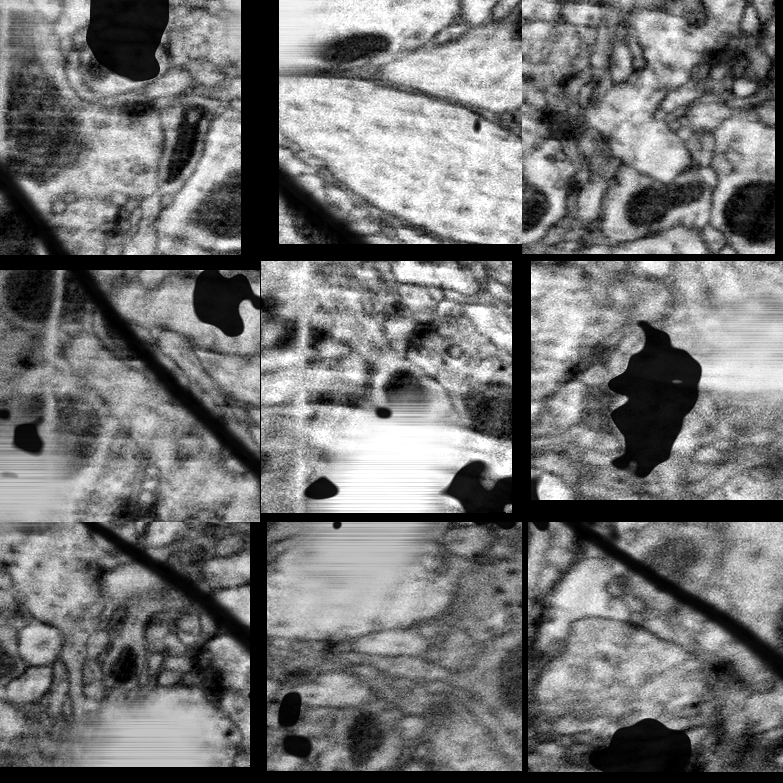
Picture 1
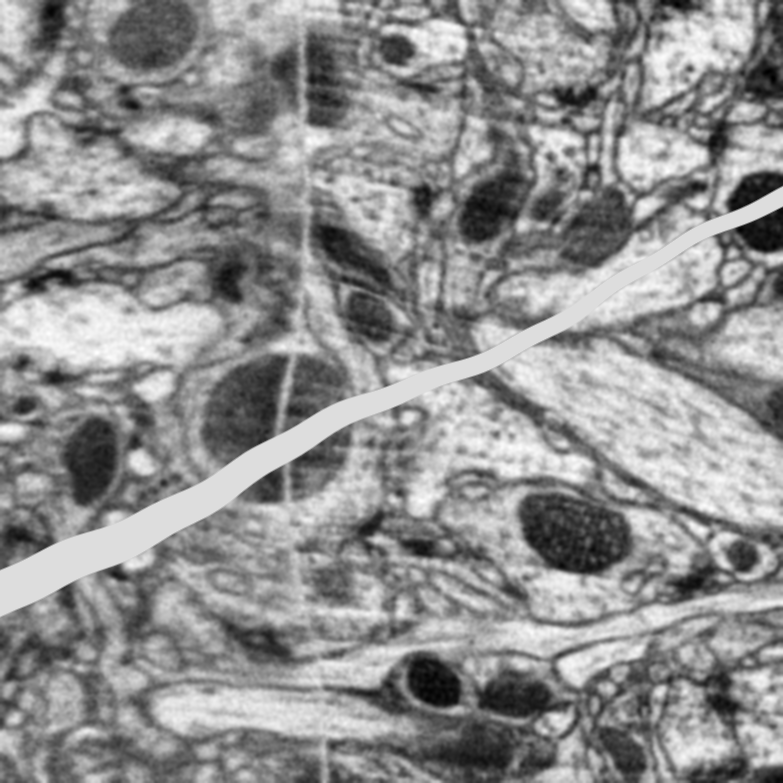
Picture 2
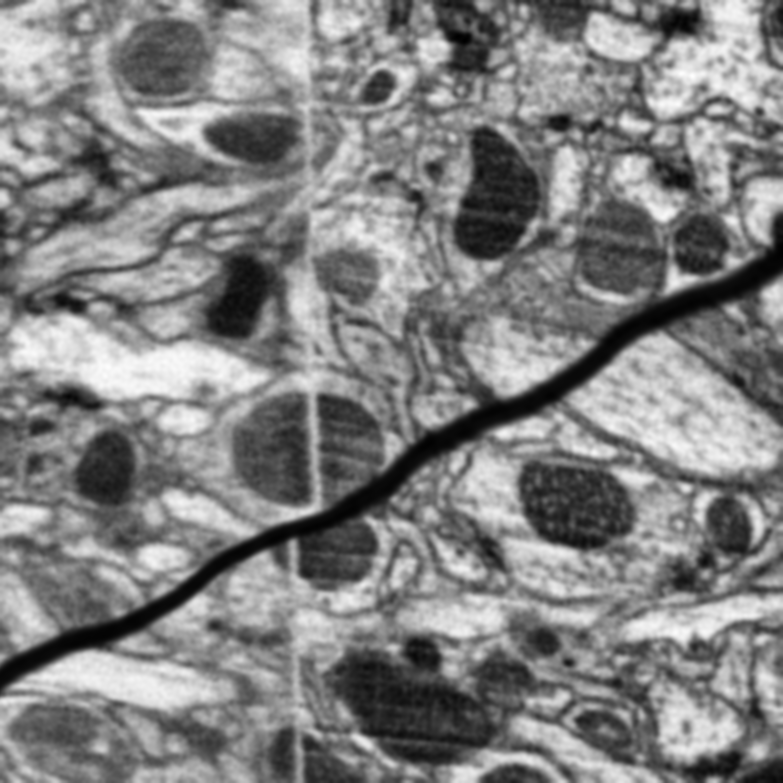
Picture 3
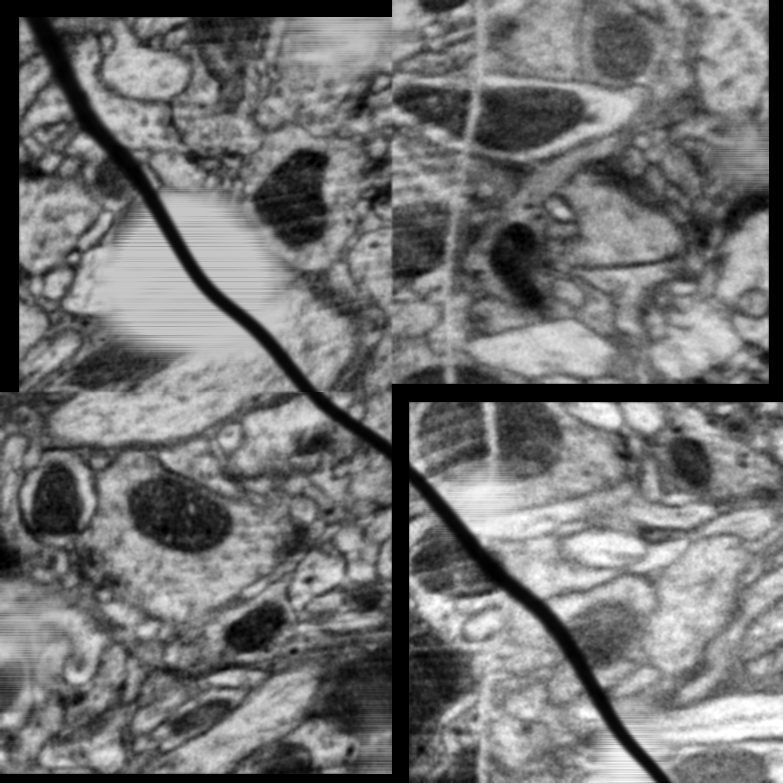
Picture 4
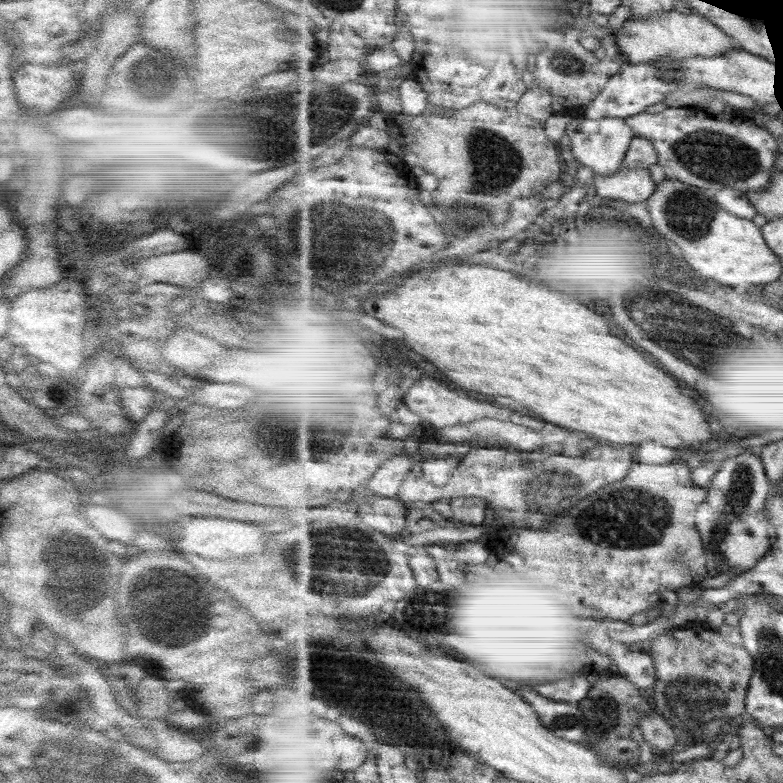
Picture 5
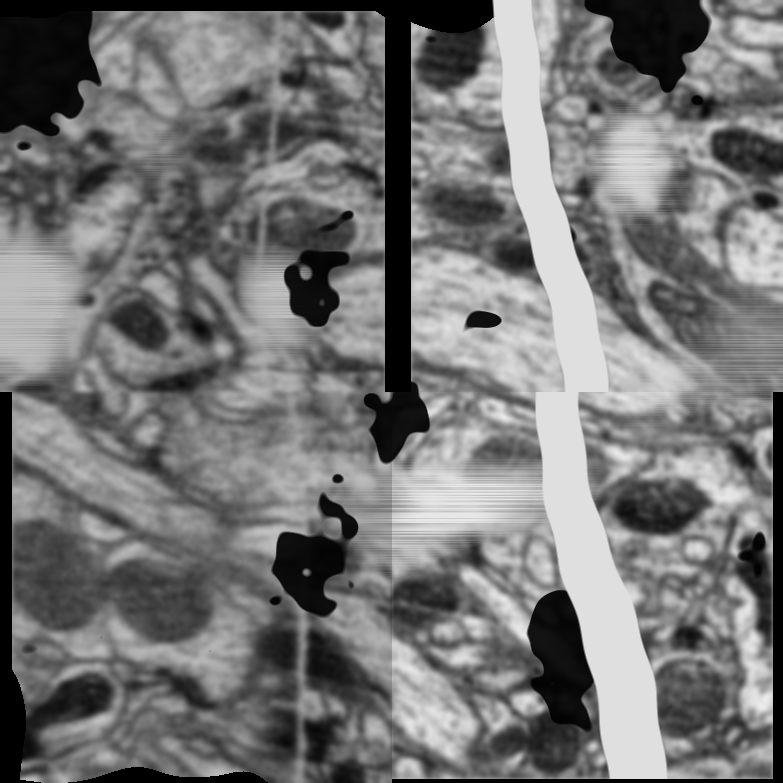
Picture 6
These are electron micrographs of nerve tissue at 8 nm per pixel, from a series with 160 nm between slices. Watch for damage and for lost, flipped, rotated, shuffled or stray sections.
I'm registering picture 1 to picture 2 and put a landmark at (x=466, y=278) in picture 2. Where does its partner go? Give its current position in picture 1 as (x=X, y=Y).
(x=186, y=307)

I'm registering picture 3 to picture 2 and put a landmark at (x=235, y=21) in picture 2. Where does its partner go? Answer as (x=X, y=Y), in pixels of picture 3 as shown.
(x=244, y=48)

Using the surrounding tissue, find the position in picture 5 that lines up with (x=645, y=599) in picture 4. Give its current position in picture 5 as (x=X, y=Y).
(x=140, y=579)

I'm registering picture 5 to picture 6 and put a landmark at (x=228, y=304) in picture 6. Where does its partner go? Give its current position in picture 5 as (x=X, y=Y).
(x=269, y=294)

